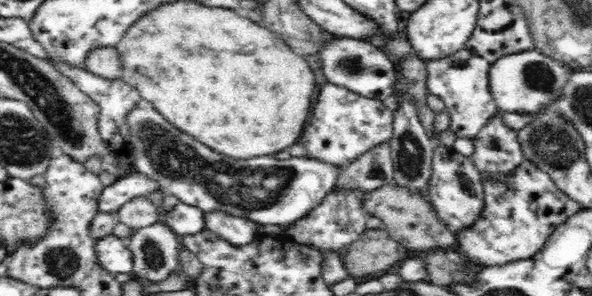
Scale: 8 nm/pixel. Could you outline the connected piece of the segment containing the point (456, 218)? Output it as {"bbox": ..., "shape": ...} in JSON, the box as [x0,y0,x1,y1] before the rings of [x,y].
{"bbox":[426,146,485,233],"shape":[[[437,146],[434,150],[431,174],[426,184],[427,196],[440,219],[445,221],[453,233],[470,225],[477,218],[478,212],[483,210],[485,195],[482,179],[471,156],[459,154],[453,147]]]}

